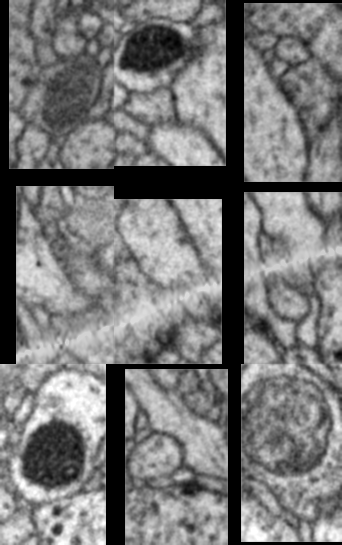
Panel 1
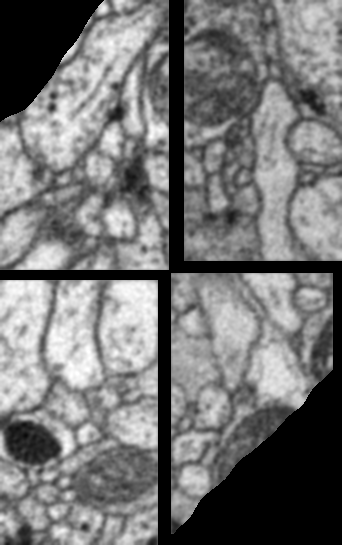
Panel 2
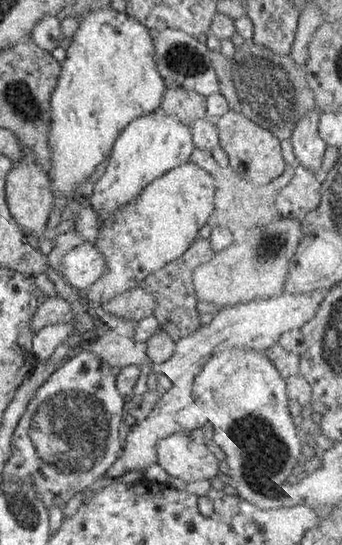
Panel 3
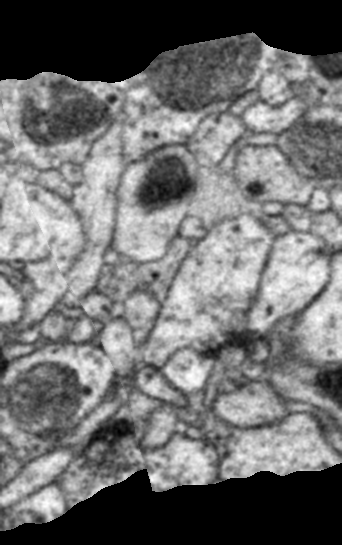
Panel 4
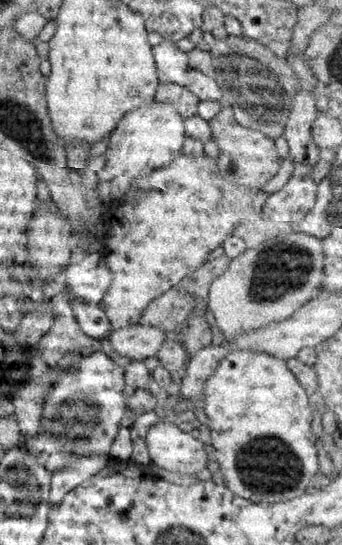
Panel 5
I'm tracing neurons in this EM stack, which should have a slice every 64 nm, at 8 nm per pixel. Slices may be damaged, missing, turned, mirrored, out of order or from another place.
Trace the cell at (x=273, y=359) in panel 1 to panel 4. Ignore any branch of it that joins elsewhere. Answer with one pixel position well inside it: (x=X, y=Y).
(x=118, y=351)

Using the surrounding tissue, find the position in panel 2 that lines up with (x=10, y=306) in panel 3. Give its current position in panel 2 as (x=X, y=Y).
(x=62, y=134)

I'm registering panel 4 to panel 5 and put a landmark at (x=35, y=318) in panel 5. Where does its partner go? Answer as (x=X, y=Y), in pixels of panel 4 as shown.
(x=161, y=439)

